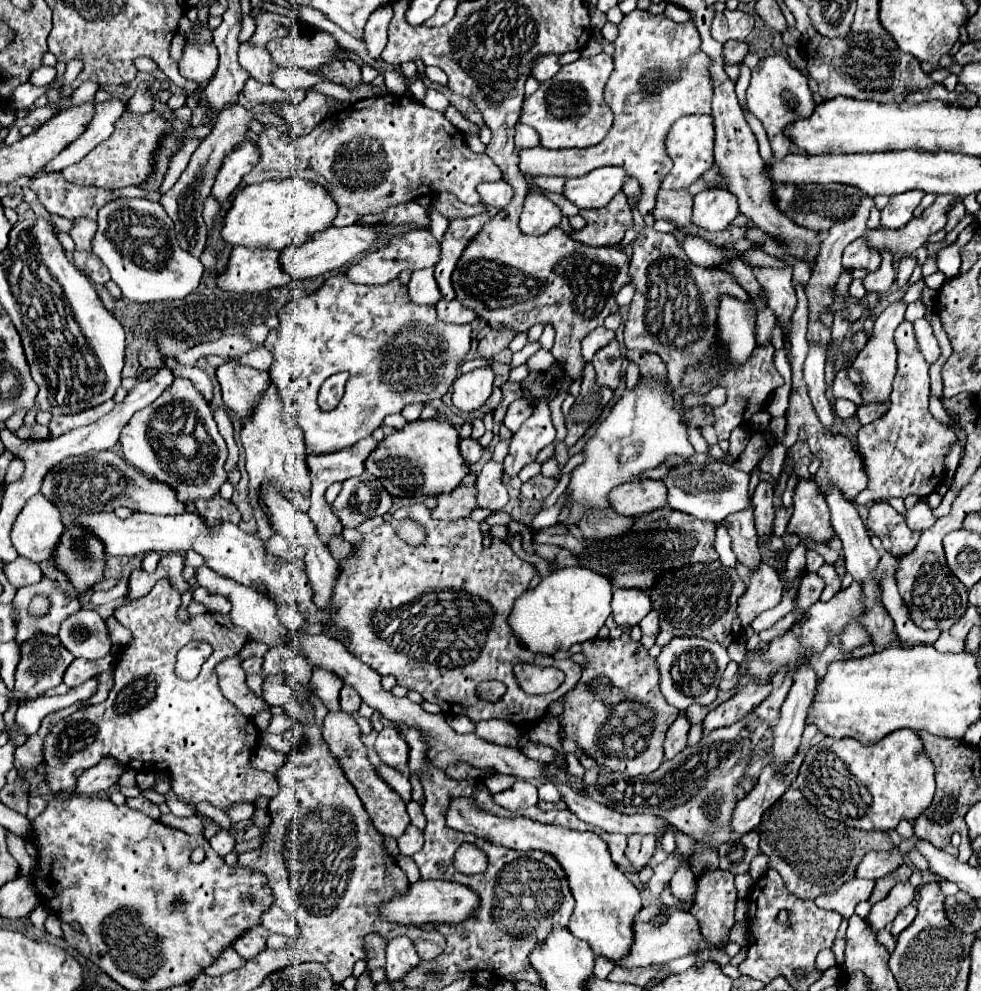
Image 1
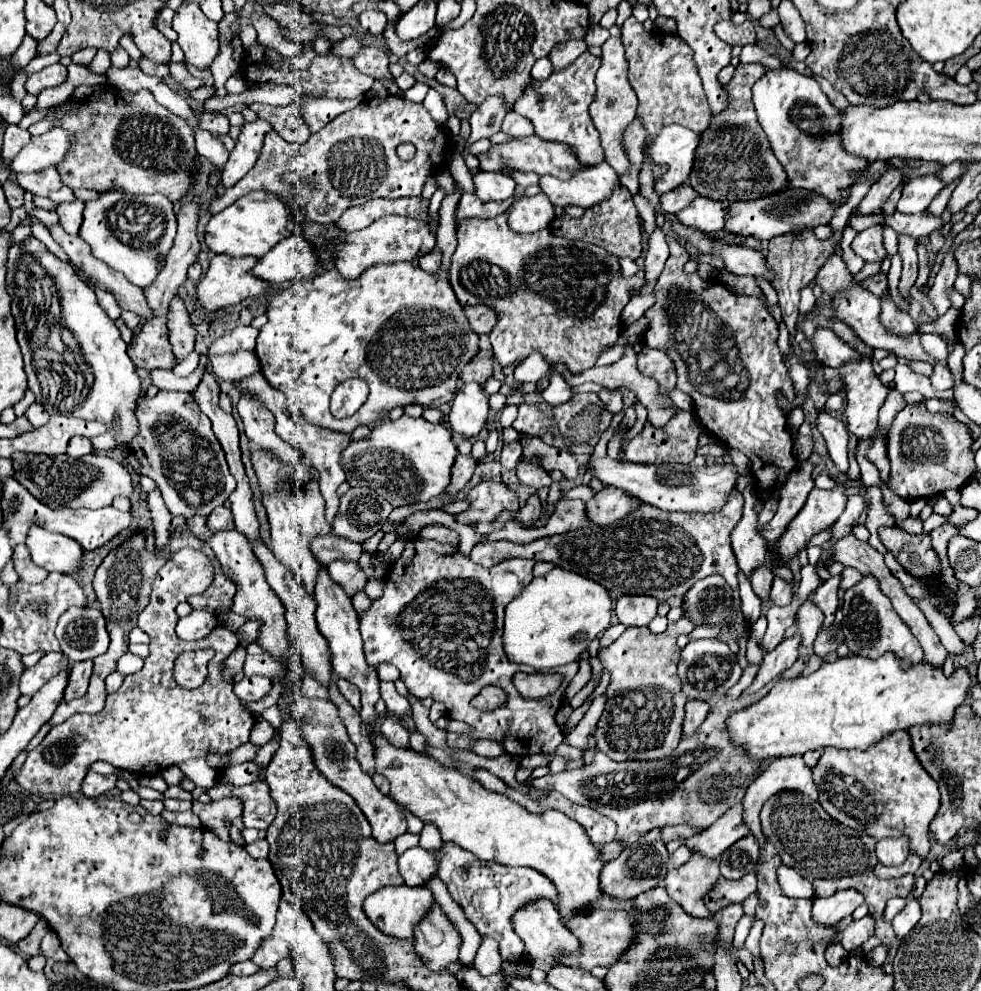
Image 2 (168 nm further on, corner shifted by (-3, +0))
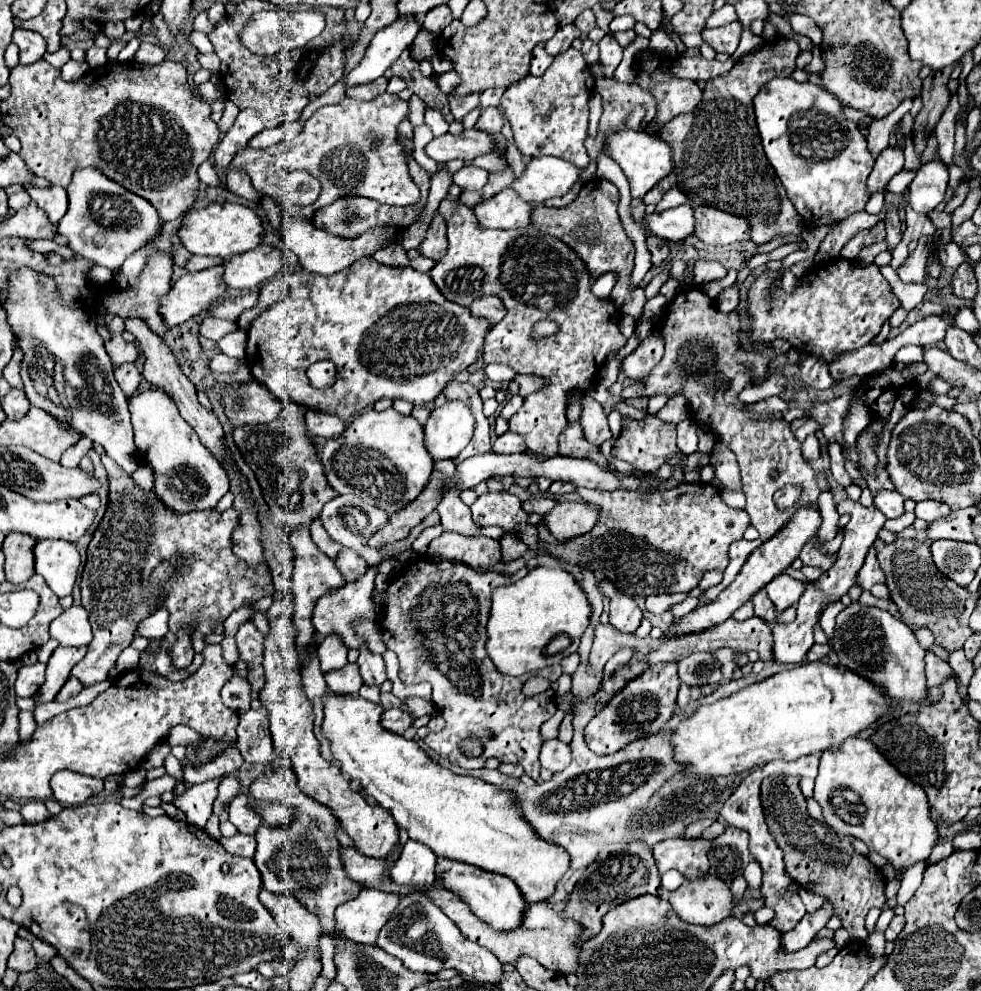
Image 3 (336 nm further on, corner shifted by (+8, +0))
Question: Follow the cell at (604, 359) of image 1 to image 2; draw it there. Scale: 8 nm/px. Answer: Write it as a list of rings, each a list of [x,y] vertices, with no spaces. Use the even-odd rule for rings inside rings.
[[[601,389],[599,391],[599,399],[613,413],[619,413],[621,407],[623,407],[623,393],[621,393],[621,389]]]

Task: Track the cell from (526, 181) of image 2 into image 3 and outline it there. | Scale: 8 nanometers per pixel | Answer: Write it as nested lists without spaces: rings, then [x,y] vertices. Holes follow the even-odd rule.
[[[488,153],[488,155],[480,155],[480,157],[476,157],[474,159],[474,165],[478,165],[478,167],[482,167],[482,169],[486,169],[486,171],[502,171],[504,169],[504,159],[500,157],[500,155],[496,155],[496,153]]]

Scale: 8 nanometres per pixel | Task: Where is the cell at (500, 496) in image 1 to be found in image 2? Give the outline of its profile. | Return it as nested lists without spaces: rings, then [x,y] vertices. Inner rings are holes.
[[[513,441],[503,447],[499,461],[501,461],[503,469],[515,469],[519,459],[521,459],[521,445],[519,445],[519,441]]]

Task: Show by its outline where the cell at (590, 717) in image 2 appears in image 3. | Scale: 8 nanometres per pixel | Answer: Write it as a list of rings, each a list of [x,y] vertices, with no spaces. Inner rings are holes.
[[[625,647],[616,652],[604,666],[602,681],[609,679],[616,669],[628,663],[634,655],[634,650],[633,647]]]

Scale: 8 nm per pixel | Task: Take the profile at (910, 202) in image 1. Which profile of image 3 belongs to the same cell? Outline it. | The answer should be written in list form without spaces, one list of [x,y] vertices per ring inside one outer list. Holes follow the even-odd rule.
[[[940,159],[926,163],[910,183],[910,193],[906,201],[912,205],[914,211],[928,215],[934,211],[946,195],[948,187],[948,165]]]

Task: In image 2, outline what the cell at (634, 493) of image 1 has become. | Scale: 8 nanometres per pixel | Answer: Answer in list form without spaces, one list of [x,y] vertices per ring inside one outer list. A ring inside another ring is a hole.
[[[605,487],[587,501],[587,515],[597,525],[609,525],[623,519],[623,515],[637,511],[639,507],[641,501],[627,495],[625,491],[619,491],[617,487]]]

